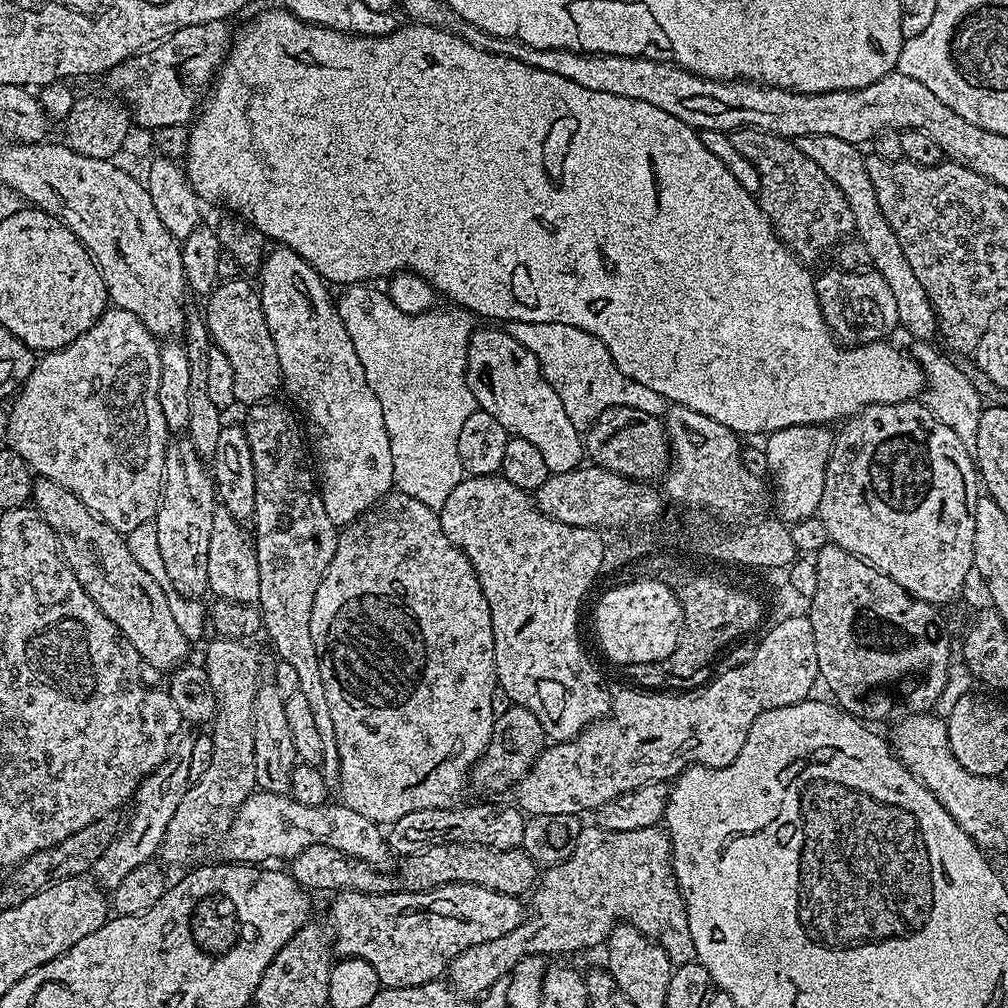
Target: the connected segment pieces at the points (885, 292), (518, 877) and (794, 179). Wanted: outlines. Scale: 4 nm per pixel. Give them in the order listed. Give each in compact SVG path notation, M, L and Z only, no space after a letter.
M874 270L866 272L831 271L824 272L821 276L817 275L815 281L818 306L822 310L822 318L826 322L826 326L832 331L832 335L836 337L837 341L848 346L874 344L883 341L887 337L884 335L892 327L895 329L900 323L898 305L894 303L894 294L890 290L890 286L886 286L886 278L882 278L882 274L878 274Z
M439 844L413 852L399 863L399 887L406 892L427 892L429 888L441 888L444 884L473 884L523 897L533 891L538 880L538 865L520 848L498 852L477 844Z
M737 128L731 133L731 137L734 147L745 158L750 158L750 162L758 170L760 191L756 197L760 202L760 208L768 216L776 236L792 249L801 261L810 264L810 261L818 259L827 251L829 253L839 244L841 236L847 235L855 227L853 212L848 210L848 202L838 190L838 186L827 178L821 168L807 158L806 154L802 154L793 141L759 131L757 128Z

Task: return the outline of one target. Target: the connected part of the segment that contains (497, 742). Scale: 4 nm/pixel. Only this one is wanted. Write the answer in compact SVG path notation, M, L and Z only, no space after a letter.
M508 706L496 717L492 727L492 737L486 746L483 756L477 760L470 773L471 787L480 792L504 792L515 789L516 784L534 766L534 762L544 752L546 737L542 722L530 714L530 710Z

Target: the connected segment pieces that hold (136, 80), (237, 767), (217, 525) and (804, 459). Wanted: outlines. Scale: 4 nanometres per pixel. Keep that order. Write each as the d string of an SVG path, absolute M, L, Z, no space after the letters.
M226 20L206 22L202 26L182 26L178 34L170 34L170 38L107 72L106 81L139 127L141 124L155 130L175 124L187 125L197 115L220 65L233 47L234 32L228 27L230 24Z
M212 638L208 649L204 652L203 663L208 673L208 684L216 699L216 718L210 725L214 758L210 758L210 770L206 770L206 774L202 774L202 778L198 778L186 790L182 802L178 802L178 810L174 810L174 818L170 818L170 826L166 826L162 845L165 865L188 860L195 854L199 844L204 844L207 840L219 841L227 836L236 817L236 811L242 806L242 802L246 802L248 796L257 791L254 772L254 698L260 689L262 677L260 677L260 656L251 648L252 646L243 640Z
M223 506L216 507L214 523L210 529L210 550L206 553L208 592L222 600L256 604L260 598L256 542L253 533L244 528L247 527L236 520L234 514L230 514L230 510Z
M790 426L767 433L764 444L764 464L772 475L770 492L774 497L775 515L791 526L820 511L822 486L826 486L826 466L832 453L830 432L824 426Z

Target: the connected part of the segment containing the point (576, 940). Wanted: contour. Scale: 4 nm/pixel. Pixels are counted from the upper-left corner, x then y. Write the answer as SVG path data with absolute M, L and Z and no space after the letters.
M584 826L578 834L577 844L573 848L573 852L561 864L552 867L545 867L542 875L539 877L538 883L535 885L534 891L531 893L532 908L530 904L530 915L525 919L523 924L519 924L514 930L510 930L510 934L506 934L502 938L494 938L494 942L482 942L478 946L470 946L470 950L462 950L462 954L458 954L458 958L454 958L446 973L447 979L450 981L451 987L455 988L461 996L465 998L479 998L494 986L494 982L498 978L502 978L502 974L506 974L515 966L518 961L529 954L536 954L541 951L540 947L548 940L548 948L552 952L580 952L583 948L596 948L605 943L608 935L612 933L617 923L623 923L634 926L642 934L646 934L646 938L653 940L658 946L662 946L662 950L666 950L666 954L672 959L673 965L691 964L696 960L696 951L694 950L694 938L690 938L690 926L688 925L688 915L686 914L686 906L683 898L680 897L680 888L676 884L676 875L672 869L672 841L668 838L668 833L663 827L639 828L638 830L606 830L599 826Z

